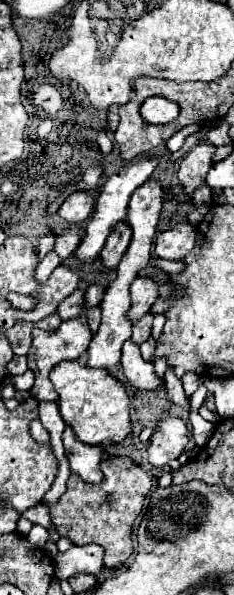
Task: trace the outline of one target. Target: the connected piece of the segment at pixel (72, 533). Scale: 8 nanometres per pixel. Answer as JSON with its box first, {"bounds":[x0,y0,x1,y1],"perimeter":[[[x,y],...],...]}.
{"bounds":[49,457,153,569],"perimeter":[[[129,457],[105,459],[101,461],[101,471],[103,481],[93,485],[83,483],[79,475],[71,475],[67,481],[67,491],[53,507],[49,507],[49,515],[53,529],[61,537],[67,537],[73,545],[101,545],[105,549],[103,565],[107,569],[115,569],[133,553],[133,523],[143,509],[143,501],[153,483],[151,477]]]}

